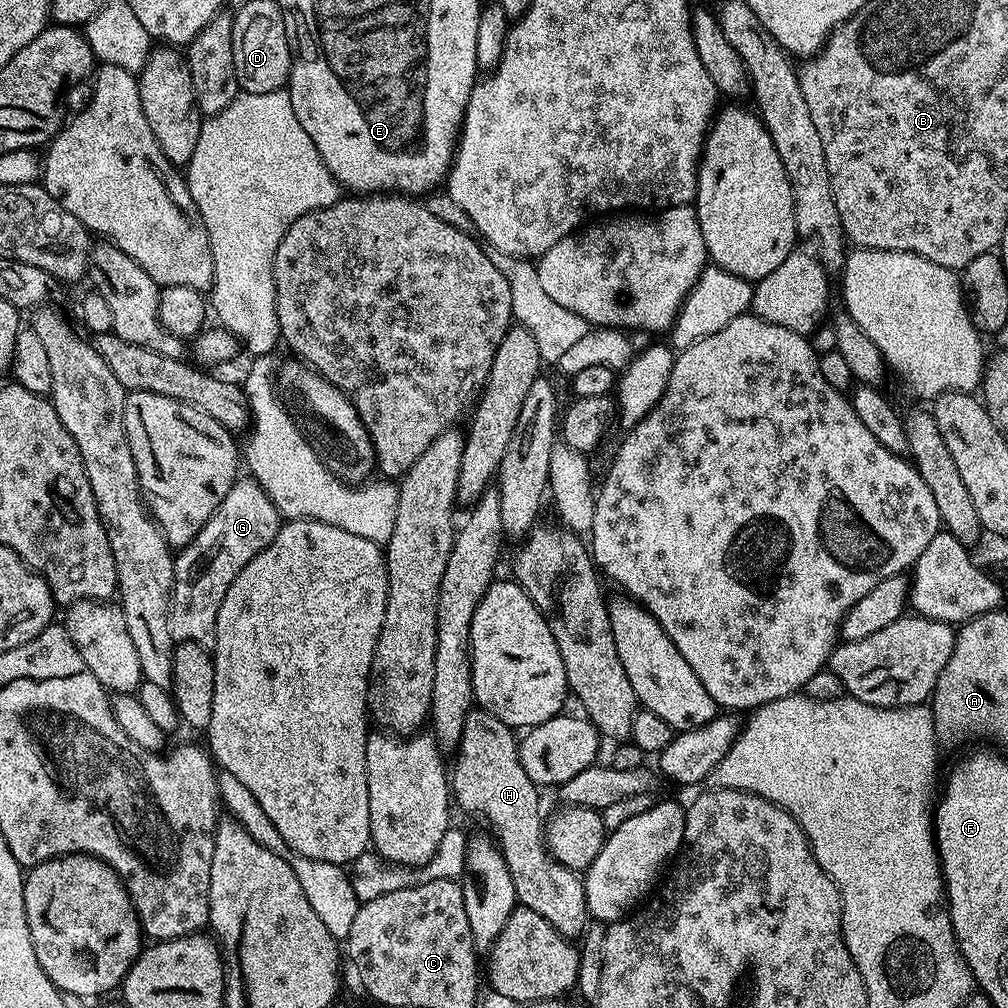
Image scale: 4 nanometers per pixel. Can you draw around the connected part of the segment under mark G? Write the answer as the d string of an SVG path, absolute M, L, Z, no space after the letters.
M237 478L232 484L230 494L222 502L220 511L210 517L206 526L175 557L172 573L171 603L168 606L169 632L176 644L194 642L209 650L216 647L216 619L222 606L222 598L226 598L226 590L242 574L248 565L274 538L282 527L282 517L266 489L253 478Z

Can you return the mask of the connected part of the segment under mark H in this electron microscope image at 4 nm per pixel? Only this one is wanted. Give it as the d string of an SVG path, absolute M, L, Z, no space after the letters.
M487 710L469 711L464 723L464 730L460 735L459 752L460 757L456 760L456 777L452 776L450 780L451 791L456 793L464 788L464 796L468 800L474 799L476 792L480 792L480 800L484 803L484 812L488 815L489 822L496 827L494 836L498 841L500 851L504 853L504 861L512 875L517 901L523 907L534 910L534 914L542 914L542 918L546 918L546 922L550 922L550 926L554 926L554 930L558 930L561 936L565 938L583 937L584 929L587 928L590 921L583 879L571 868L553 862L543 851L540 853L536 848L528 848L528 844L536 844L539 840L541 843L542 840L540 796L536 793L539 792L538 785L522 770L518 755L518 742L514 737L513 729Z

